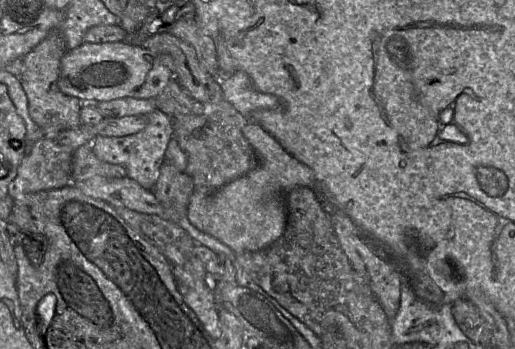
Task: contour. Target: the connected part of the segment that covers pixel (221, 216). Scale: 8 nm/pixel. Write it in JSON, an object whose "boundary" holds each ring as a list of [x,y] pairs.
{"boundary":[[[249,121],[243,134],[257,157],[257,166],[246,175],[212,193],[194,190],[187,216],[198,230],[214,237],[234,253],[255,252],[282,238],[287,230],[286,194],[296,187],[313,187],[313,170],[290,155],[259,124]]]}

